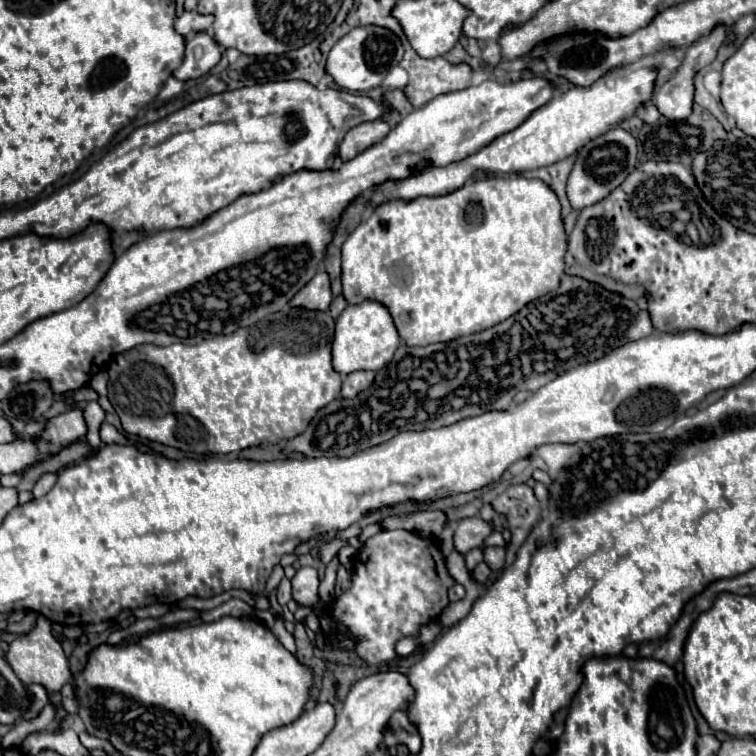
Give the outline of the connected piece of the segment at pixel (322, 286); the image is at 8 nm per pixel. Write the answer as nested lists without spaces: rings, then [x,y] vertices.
[[[319,271],[293,299],[291,307],[307,307],[309,311],[325,311],[331,305],[331,287],[325,271]]]

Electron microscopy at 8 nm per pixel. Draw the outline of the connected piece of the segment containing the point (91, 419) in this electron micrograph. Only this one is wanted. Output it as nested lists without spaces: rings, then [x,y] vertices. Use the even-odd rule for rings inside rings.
[[[89,401],[83,407],[83,419],[87,423],[87,441],[93,445],[94,453],[97,453],[102,444],[99,439],[99,425],[105,419],[105,411],[99,407],[97,401]]]

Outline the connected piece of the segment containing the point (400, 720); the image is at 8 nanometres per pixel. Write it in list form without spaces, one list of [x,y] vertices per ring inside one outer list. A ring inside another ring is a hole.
[[[403,709],[395,711],[395,715],[391,715],[391,729],[405,729],[409,733],[417,731],[417,727],[411,723],[411,719],[407,719],[407,711],[403,711]]]

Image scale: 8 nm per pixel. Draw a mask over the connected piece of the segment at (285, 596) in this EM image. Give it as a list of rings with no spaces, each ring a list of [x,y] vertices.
[[[285,577],[285,579],[279,583],[279,587],[277,587],[277,601],[279,601],[281,605],[287,605],[291,599],[293,599],[293,595],[291,595],[291,581]]]

